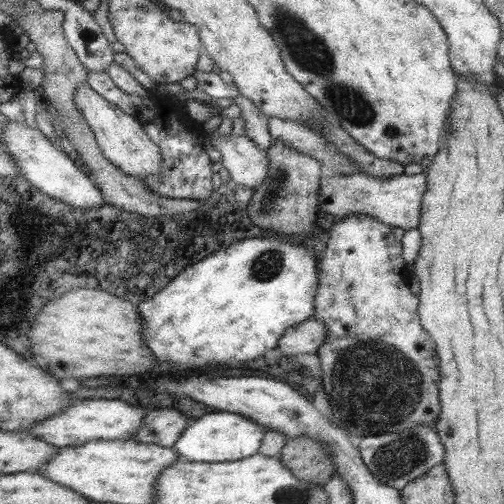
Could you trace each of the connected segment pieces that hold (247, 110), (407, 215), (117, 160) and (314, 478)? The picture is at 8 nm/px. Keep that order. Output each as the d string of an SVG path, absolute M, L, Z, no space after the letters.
M237 95L232 98L232 104L236 104L240 109L239 116L244 121L245 136L252 139L256 146L266 150L271 146L272 138L267 129L268 119L261 114L257 107L244 96Z
M360 172L326 177L321 180L317 203L321 212L331 214L335 218L351 213L365 214L389 226L409 230L416 228L417 222L420 222L421 198L424 196L425 184L427 179L424 172L413 175L403 173L391 178L373 178Z
M81 84L75 90L75 102L79 110L84 114L89 127L96 134L103 154L127 174L133 178L147 178L157 176L161 170L161 153L159 147L149 139L145 130L138 124L131 115L125 114L121 108L111 102L107 102L88 84Z
M303 436L286 439L277 457L293 476L307 484L324 485L332 477L334 467L328 458L329 452L317 440Z

